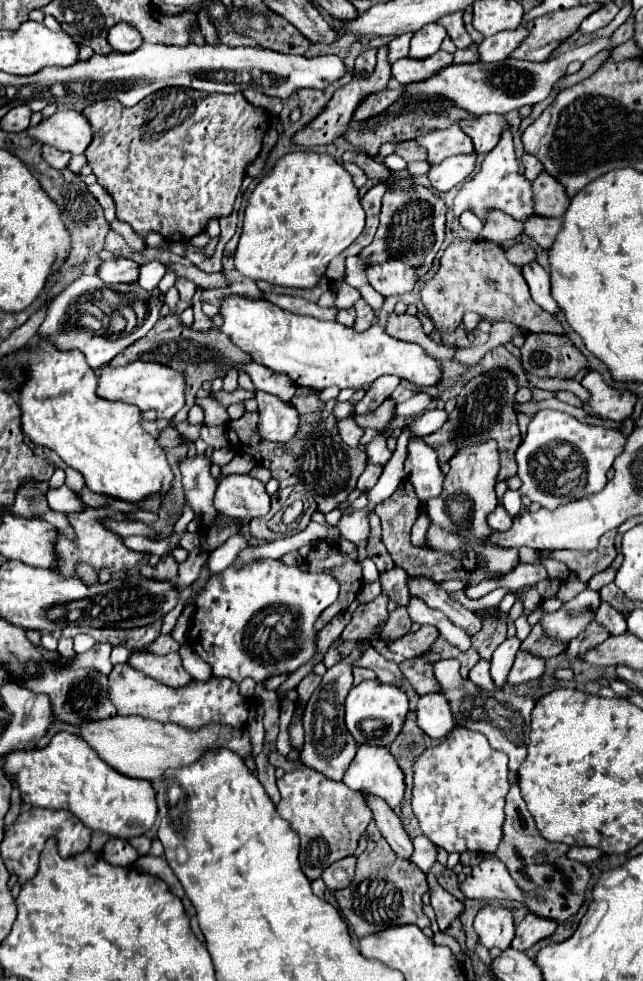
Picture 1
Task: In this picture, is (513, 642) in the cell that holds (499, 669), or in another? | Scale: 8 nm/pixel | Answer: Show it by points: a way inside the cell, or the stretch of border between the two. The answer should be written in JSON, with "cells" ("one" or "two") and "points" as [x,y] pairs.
{"cells":"one","points":[[505,646]]}

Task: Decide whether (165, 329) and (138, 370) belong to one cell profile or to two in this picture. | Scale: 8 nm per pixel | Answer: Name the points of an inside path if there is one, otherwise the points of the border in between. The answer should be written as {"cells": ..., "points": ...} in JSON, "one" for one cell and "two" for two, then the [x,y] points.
{"cells":"two","points":[[110,364],[112,366],[125,366],[127,363],[136,360],[154,361],[164,363],[184,373],[186,379],[186,403],[173,419]]}

